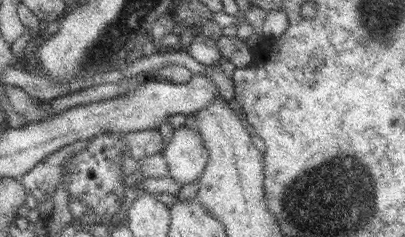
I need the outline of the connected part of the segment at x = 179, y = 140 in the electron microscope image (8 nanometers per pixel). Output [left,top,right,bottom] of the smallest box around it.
[162,126,209,186]

